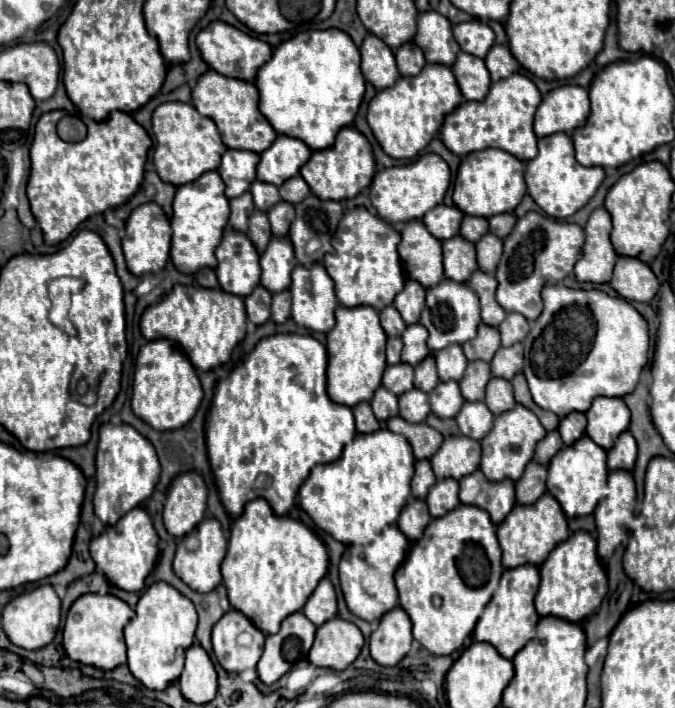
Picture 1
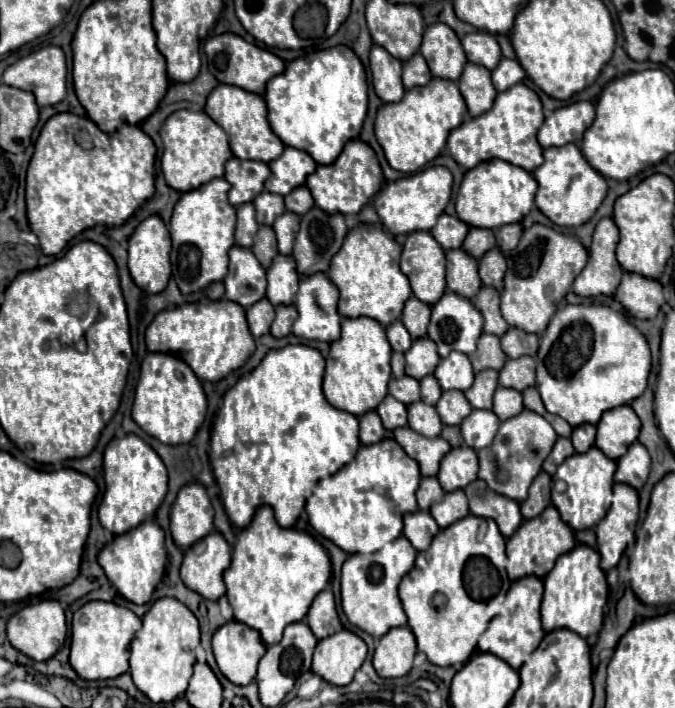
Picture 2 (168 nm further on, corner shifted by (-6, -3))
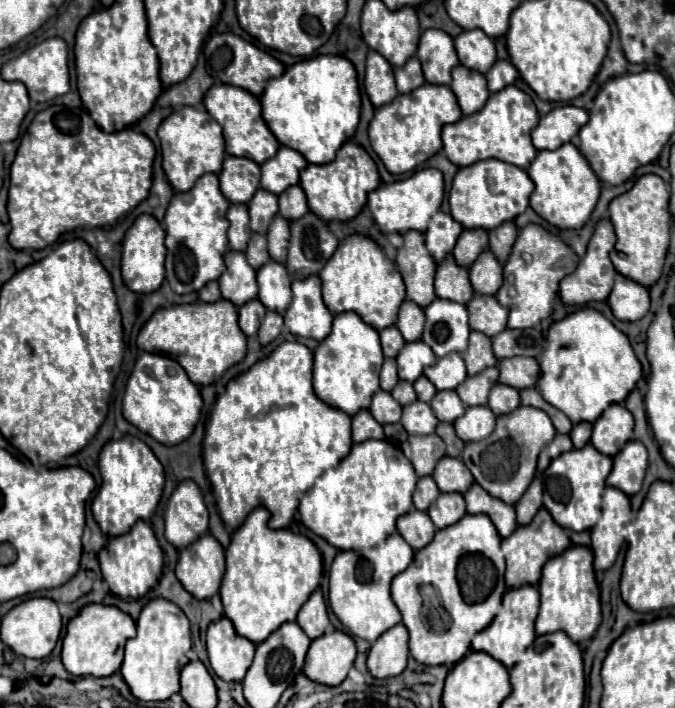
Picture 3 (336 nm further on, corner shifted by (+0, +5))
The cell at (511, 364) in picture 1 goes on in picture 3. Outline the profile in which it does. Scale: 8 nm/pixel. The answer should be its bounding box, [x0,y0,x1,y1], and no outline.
[498,356,540,390]

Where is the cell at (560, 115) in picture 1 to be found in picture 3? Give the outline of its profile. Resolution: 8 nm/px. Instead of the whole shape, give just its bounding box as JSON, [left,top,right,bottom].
[532,104,588,150]

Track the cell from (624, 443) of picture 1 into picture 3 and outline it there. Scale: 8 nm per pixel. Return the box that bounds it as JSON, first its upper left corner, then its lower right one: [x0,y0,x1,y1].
[606,440,648,496]

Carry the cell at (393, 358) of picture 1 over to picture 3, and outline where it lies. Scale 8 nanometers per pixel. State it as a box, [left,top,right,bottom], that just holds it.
[380,358,398,392]

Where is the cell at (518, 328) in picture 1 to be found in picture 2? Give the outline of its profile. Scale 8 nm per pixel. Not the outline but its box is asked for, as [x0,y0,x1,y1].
[502,328,540,358]

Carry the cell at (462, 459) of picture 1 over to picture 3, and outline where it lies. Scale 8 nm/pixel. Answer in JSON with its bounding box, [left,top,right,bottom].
[432,456,474,492]

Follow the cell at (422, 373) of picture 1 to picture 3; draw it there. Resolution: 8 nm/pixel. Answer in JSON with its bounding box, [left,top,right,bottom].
[414,376,436,402]

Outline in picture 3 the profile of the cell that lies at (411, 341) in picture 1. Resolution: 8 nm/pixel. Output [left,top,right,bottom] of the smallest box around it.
[396,340,436,382]

